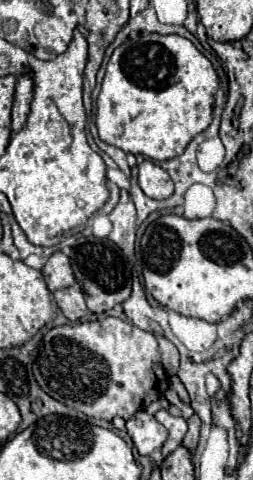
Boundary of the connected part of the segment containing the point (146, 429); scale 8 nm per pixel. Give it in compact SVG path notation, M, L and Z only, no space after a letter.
M138 411L132 419L126 421L126 431L132 437L140 455L150 455L156 449L162 449L168 431L164 425L156 421L154 415L146 411Z

